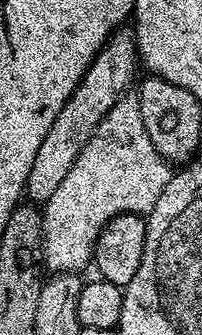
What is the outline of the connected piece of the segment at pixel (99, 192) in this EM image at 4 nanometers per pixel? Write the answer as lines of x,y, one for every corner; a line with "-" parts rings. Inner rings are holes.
125,94
102,118
62,186
43,205
45,265
53,273
83,273
93,259
103,228
115,216
151,212
173,175
169,161
154,150
154,142
142,126
139,95

